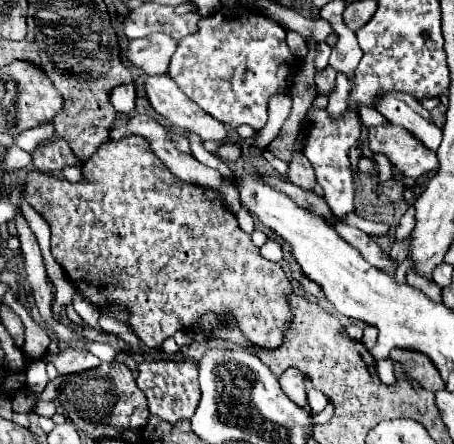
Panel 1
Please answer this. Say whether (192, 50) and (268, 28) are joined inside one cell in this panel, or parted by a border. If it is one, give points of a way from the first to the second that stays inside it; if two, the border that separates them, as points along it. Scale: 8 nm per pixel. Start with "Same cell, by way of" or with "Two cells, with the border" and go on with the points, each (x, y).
Same cell, by way of (209, 54), (234, 50), (265, 45)

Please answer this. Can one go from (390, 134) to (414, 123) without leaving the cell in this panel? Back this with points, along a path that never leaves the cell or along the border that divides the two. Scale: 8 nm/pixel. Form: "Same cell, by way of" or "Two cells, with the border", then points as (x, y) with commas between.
Two cells, with the border (389, 122), (403, 127), (403, 129), (409, 131), (413, 137), (416, 137), (423, 143), (427, 149), (436, 152)

